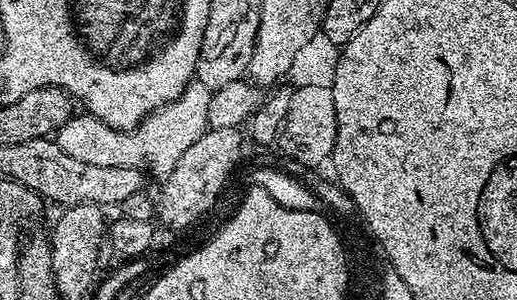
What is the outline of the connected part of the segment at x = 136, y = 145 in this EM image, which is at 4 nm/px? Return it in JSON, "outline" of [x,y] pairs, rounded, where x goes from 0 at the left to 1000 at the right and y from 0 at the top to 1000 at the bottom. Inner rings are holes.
{"outline":[[[373,263],[368,270],[364,290],[356,297],[356,303],[346,313],[346,320],[333,337],[331,347],[321,347],[313,360],[306,363],[304,373],[296,373],[292,387],[284,387],[280,400],[275,403],[273,413],[267,417],[265,427],[250,437],[250,440],[230,440],[226,427],[211,427],[201,407],[193,407],[184,397],[182,387],[172,380],[157,380],[159,387],[151,387],[151,380],[137,383],[137,393],[132,407],[124,407],[116,423],[108,433],[108,470],[116,487],[118,500],[124,510],[132,513],[137,527],[147,527],[153,540],[170,543],[180,553],[232,553],[232,557],[248,557],[255,547],[255,540],[271,540],[267,533],[277,533],[279,543],[290,557],[290,573],[300,587],[306,607],[317,603],[325,593],[325,580],[333,580],[333,567],[340,560],[340,540],[348,540],[348,527],[360,503],[364,503],[364,487],[371,487],[371,473],[379,473],[379,460],[387,460],[395,450],[395,443],[402,433],[402,417],[398,410],[398,397],[402,393],[402,340],[406,337],[406,323],[410,317],[408,297],[397,293],[395,283],[389,280],[383,263]]]}

